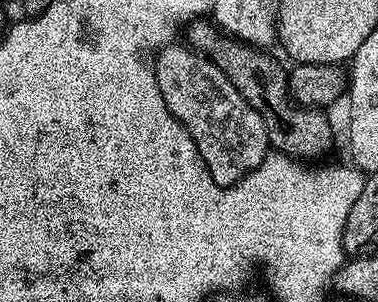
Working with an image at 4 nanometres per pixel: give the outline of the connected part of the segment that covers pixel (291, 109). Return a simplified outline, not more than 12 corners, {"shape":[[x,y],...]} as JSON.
{"shape":[[209,19],[189,47],[213,60],[291,158],[334,144],[325,111],[292,99],[288,76]]}

